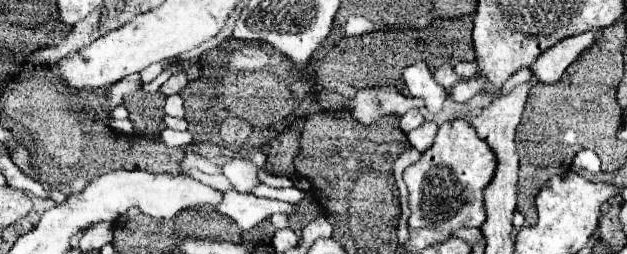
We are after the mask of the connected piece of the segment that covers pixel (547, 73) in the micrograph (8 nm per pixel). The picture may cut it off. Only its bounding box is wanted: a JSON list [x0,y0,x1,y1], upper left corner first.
[530,31,600,85]

